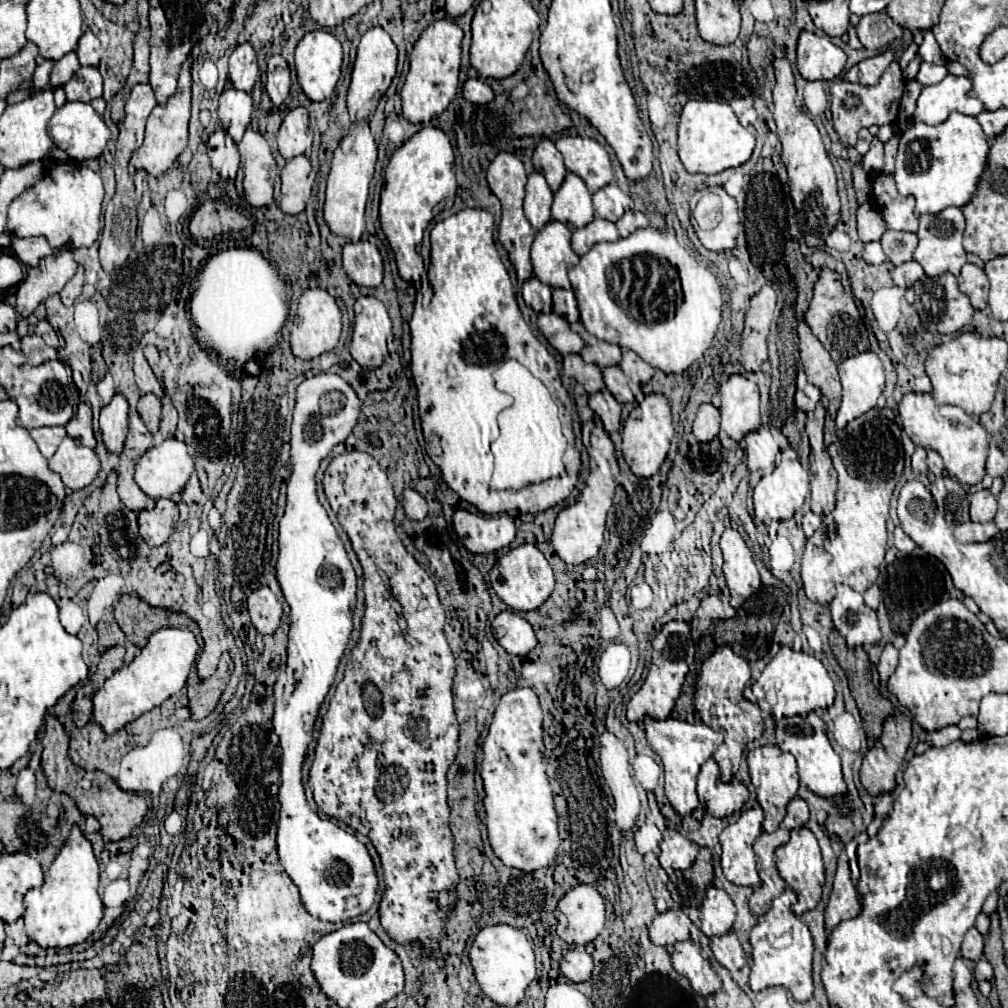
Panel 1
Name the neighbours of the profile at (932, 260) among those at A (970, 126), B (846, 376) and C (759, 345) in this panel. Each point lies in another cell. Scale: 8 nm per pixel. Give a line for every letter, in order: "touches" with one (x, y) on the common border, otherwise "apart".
A: touches (939, 211)
B: apart
C: apart

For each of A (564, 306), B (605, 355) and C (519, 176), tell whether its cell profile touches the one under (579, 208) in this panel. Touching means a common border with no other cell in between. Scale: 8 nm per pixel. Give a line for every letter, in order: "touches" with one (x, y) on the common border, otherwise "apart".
A: apart
B: apart
C: apart

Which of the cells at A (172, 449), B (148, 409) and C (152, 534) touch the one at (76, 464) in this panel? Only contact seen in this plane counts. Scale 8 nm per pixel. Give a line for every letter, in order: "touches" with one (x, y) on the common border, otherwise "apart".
A: apart
B: apart
C: apart

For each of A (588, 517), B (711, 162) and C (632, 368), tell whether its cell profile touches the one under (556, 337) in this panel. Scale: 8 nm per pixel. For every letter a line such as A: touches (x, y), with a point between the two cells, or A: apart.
A: apart
B: apart
C: apart

